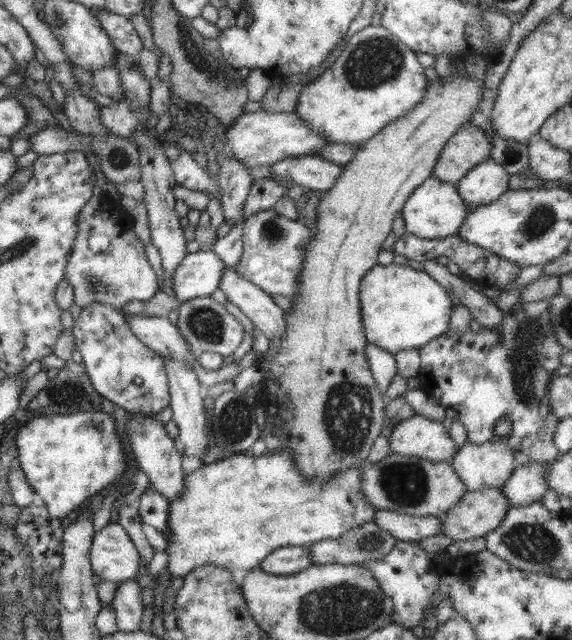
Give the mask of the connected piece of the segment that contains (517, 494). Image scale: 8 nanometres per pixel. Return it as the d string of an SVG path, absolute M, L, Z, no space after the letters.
M529 462L516 468L513 475L501 487L501 491L509 499L509 508L533 504L541 499L549 489L546 477L548 464Z

